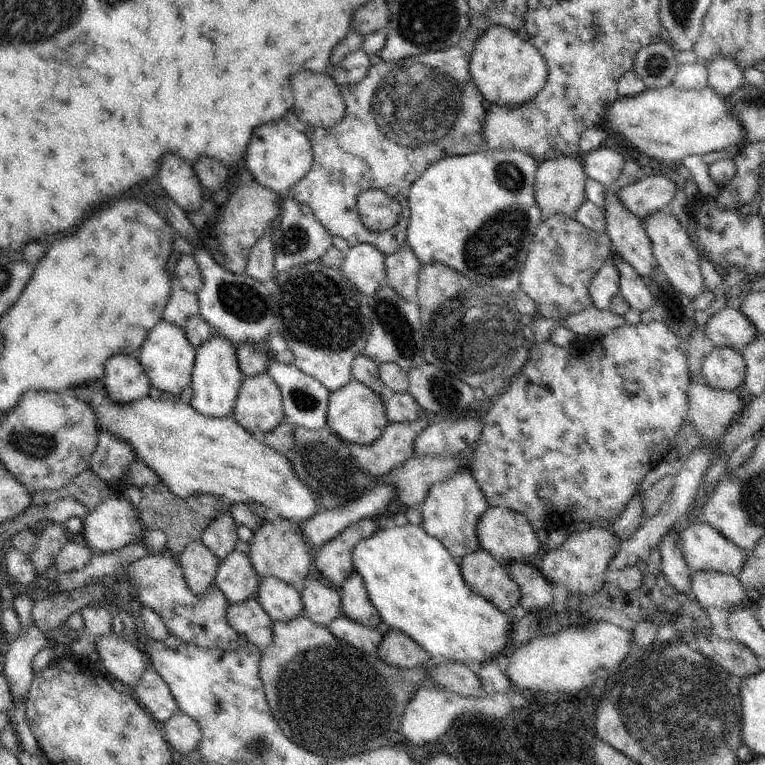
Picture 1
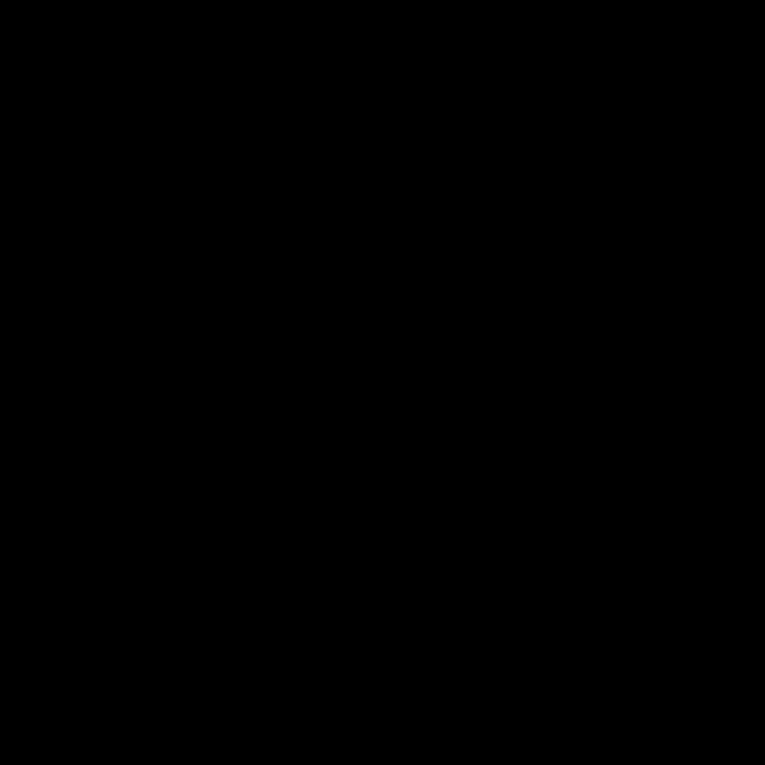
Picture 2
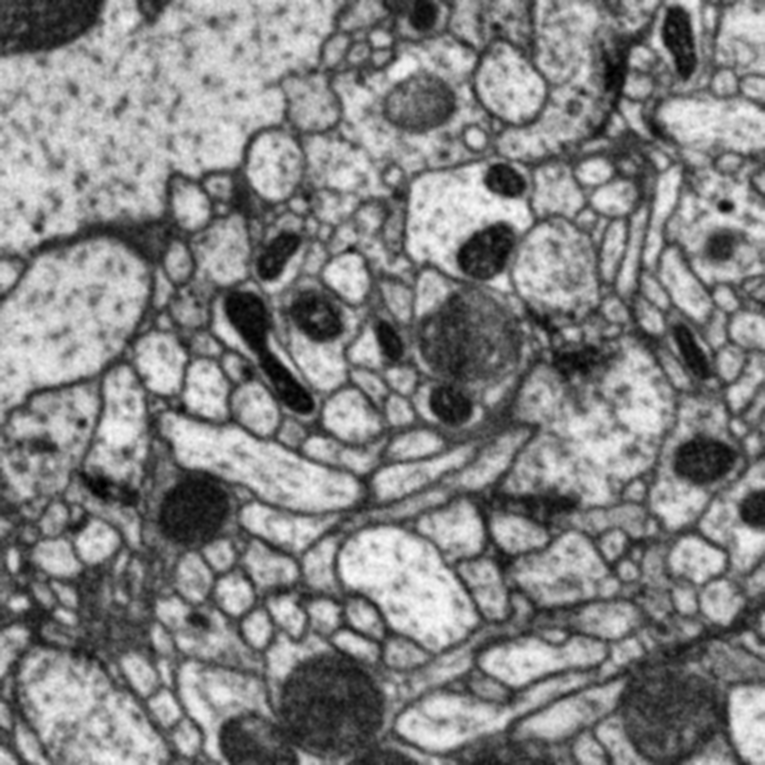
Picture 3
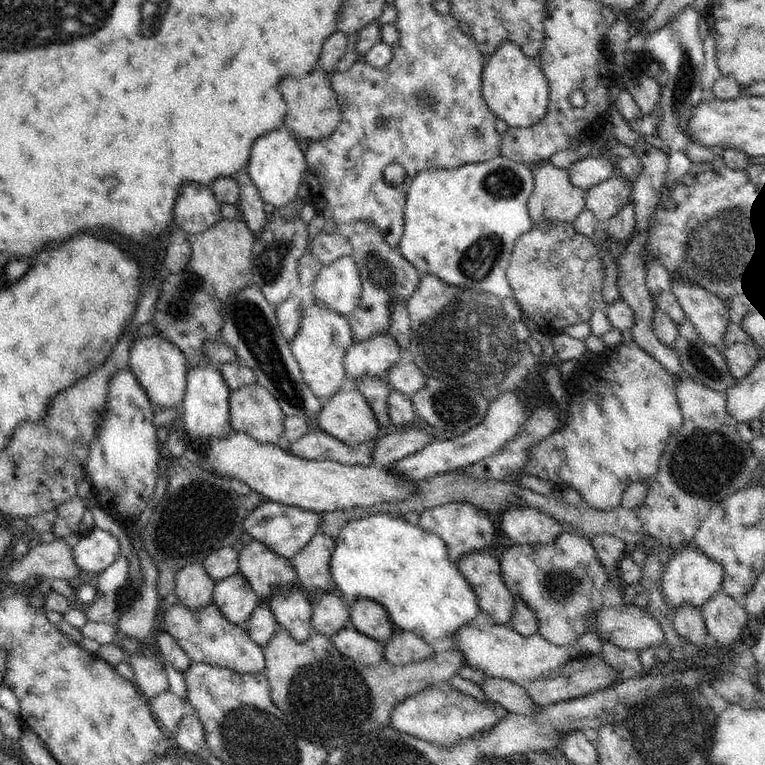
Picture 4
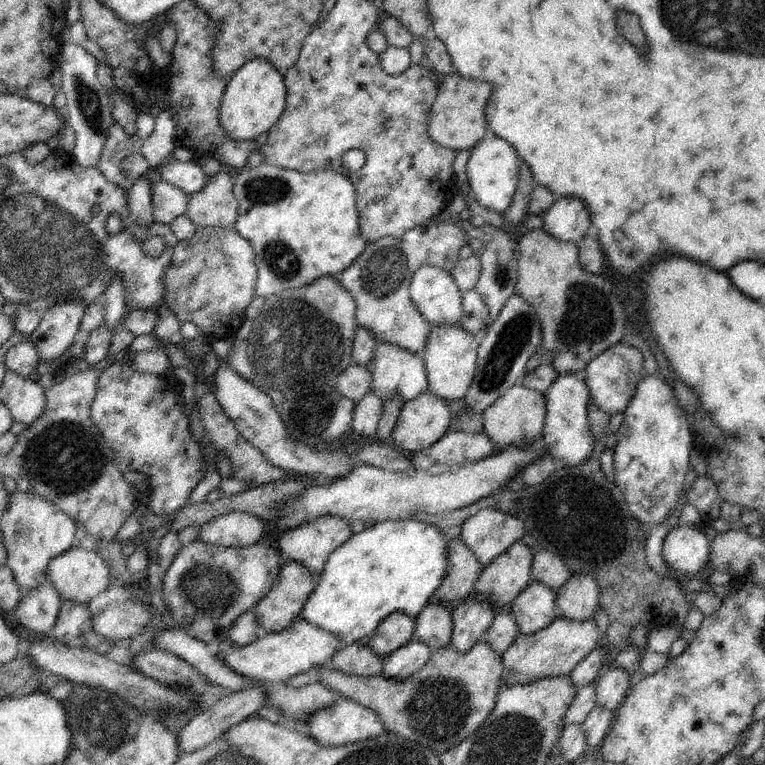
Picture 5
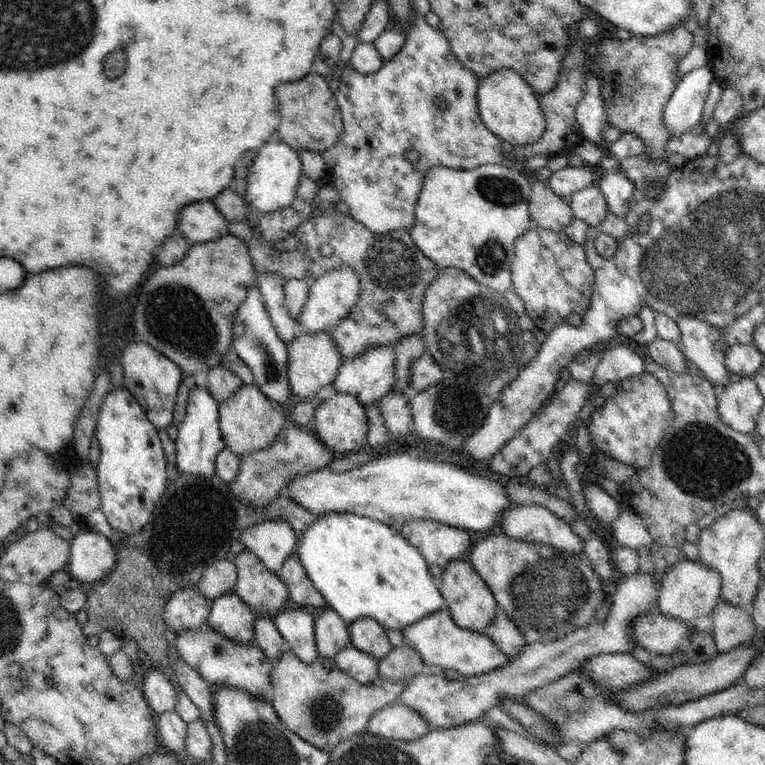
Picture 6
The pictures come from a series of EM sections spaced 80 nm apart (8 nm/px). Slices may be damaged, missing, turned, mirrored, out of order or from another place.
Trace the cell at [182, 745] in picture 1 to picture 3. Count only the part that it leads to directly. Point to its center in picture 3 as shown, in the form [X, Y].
[186, 737]

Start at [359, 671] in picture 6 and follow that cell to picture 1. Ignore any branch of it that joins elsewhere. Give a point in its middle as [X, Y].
[363, 637]

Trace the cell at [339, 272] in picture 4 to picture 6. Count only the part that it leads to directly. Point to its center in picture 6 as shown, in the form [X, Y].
[334, 293]

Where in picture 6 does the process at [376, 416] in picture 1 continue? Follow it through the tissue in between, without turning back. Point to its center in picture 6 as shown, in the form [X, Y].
[341, 422]

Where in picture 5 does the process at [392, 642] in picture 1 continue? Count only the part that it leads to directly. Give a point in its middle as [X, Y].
[357, 659]

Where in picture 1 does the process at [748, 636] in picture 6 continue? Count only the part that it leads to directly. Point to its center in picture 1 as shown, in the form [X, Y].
[713, 589]

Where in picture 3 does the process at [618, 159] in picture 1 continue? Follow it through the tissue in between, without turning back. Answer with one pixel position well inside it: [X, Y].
[592, 172]

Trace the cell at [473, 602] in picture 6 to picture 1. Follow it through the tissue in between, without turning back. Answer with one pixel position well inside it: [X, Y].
[483, 573]

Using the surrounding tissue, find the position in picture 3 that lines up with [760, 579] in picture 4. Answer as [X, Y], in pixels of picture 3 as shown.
[758, 568]

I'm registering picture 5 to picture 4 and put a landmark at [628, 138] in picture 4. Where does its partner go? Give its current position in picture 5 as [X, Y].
[139, 139]

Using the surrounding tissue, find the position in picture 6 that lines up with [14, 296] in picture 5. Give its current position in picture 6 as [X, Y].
[739, 303]

